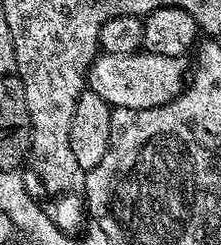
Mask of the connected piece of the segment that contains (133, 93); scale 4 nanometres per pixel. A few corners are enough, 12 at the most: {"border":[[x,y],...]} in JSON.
{"border":[[96,54],[86,86],[113,109],[173,102],[180,60]]}

